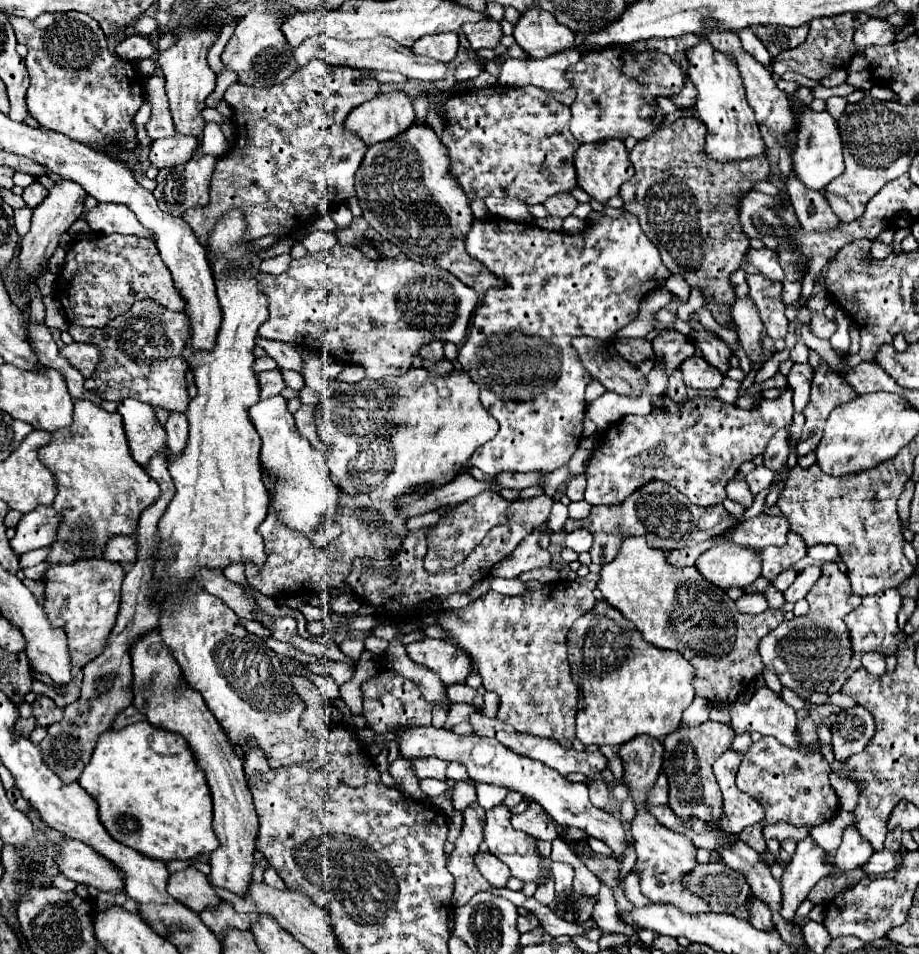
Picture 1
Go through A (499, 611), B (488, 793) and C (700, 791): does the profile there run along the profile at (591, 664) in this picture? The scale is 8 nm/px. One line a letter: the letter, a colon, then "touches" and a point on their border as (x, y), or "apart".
A: touches (570, 629)
B: apart
C: touches (672, 731)

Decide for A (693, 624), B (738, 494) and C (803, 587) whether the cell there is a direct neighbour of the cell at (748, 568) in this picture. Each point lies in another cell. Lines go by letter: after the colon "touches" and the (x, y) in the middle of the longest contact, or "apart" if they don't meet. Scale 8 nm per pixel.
A: touches (707, 580)
B: apart
C: apart

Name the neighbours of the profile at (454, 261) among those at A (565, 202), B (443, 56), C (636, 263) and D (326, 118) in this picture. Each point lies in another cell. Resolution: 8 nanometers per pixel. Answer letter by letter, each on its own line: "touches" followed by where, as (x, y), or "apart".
A: apart
B: apart
C: touches (482, 263)
D: touches (356, 172)

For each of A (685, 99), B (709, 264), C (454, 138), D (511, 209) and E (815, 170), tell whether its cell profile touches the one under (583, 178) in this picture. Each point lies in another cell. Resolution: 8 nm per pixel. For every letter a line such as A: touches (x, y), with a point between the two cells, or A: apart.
A: apart
B: touches (631, 176)
C: touches (574, 165)
D: apart
E: apart

